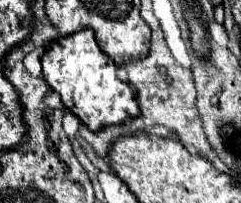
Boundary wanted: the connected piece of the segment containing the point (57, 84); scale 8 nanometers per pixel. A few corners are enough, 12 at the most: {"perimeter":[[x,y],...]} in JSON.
{"perimeter":[[91,29],[51,43],[47,85],[91,131],[139,115]]}

